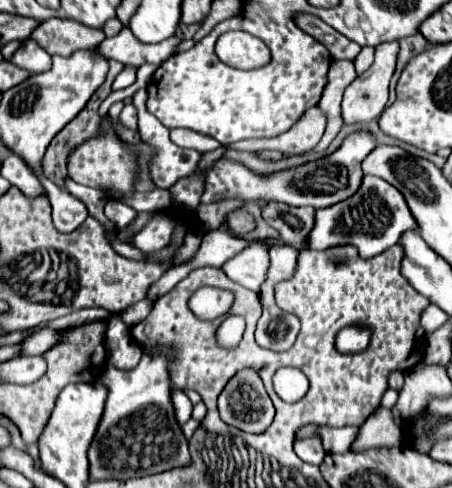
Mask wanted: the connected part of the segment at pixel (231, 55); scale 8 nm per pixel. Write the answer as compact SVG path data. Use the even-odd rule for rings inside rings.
M243 30L223 33L217 39L215 53L223 63L235 69L257 69L271 59L267 45Z

